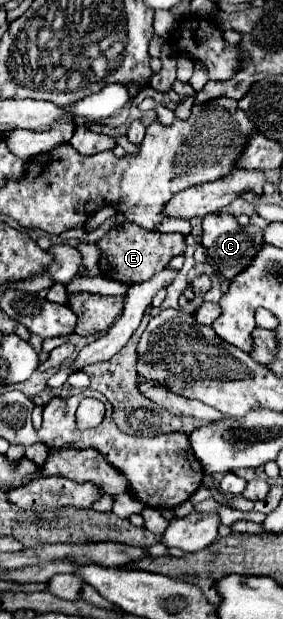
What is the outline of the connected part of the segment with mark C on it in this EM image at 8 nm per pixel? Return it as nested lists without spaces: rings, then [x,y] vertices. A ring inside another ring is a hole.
[[[217,212],[217,214],[209,214],[203,218],[203,240],[201,242],[203,242],[209,258],[219,268],[221,276],[231,280],[241,270],[245,270],[249,266],[249,262],[253,260],[253,256],[259,252],[259,244],[263,244],[263,234],[255,226],[247,226],[247,228],[239,226],[237,220],[227,212]]]

